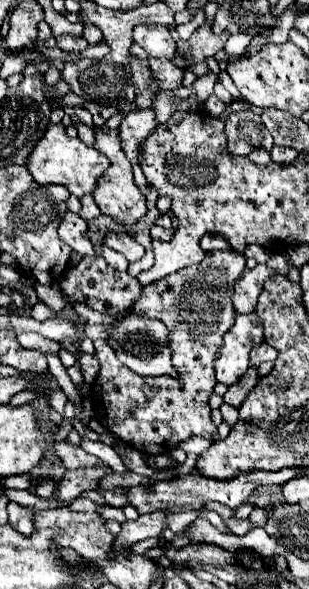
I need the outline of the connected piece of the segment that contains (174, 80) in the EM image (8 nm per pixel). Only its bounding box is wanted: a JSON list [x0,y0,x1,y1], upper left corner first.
[148,58,184,90]

